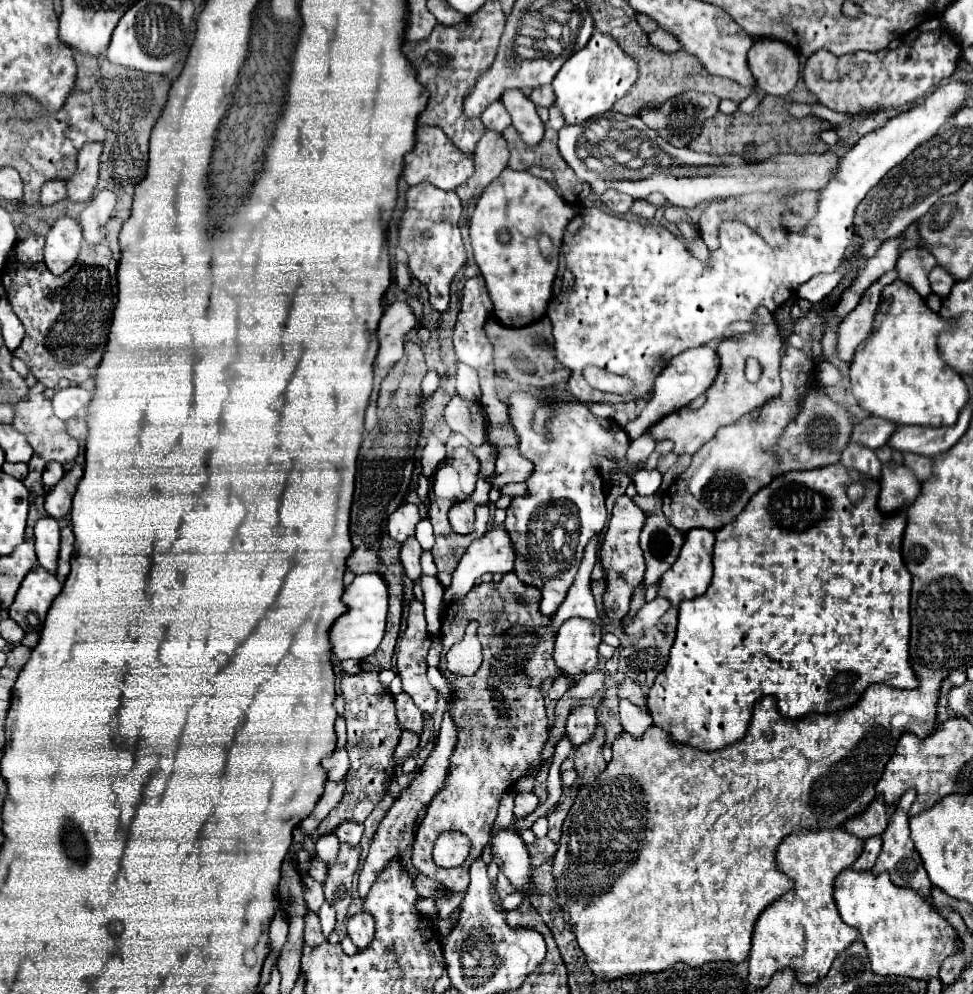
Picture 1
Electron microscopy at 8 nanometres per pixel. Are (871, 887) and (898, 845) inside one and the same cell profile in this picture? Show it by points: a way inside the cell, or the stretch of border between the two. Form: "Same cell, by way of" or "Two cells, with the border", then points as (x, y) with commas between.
Two cells, with the border (871, 871), (874, 875), (889, 873), (891, 882), (895, 886), (914, 890), (914, 893), (917, 893), (918, 897), (922, 898), (922, 901), (932, 905)

